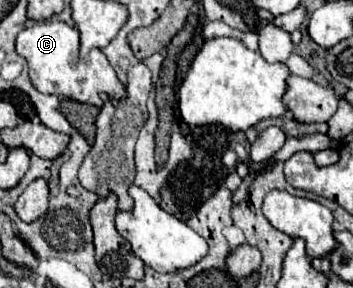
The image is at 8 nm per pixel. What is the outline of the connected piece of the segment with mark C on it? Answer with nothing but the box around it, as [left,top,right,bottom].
[17,22,125,106]

